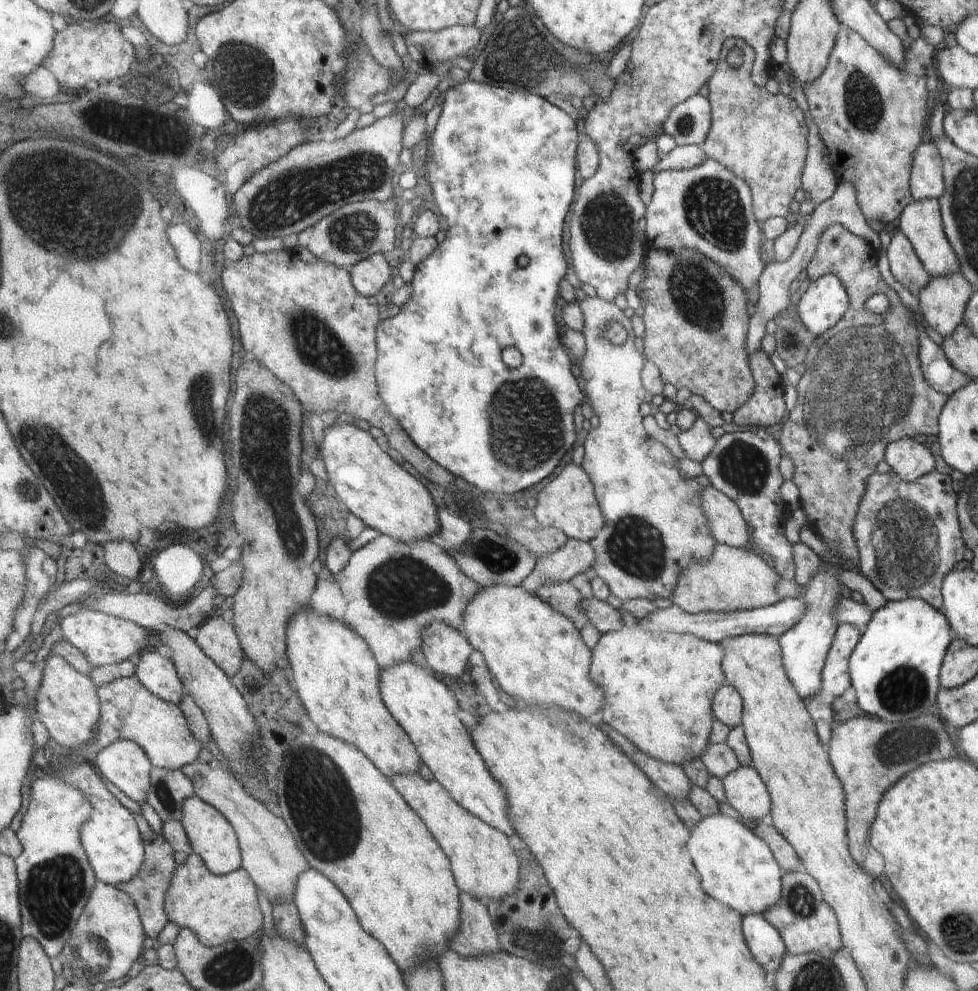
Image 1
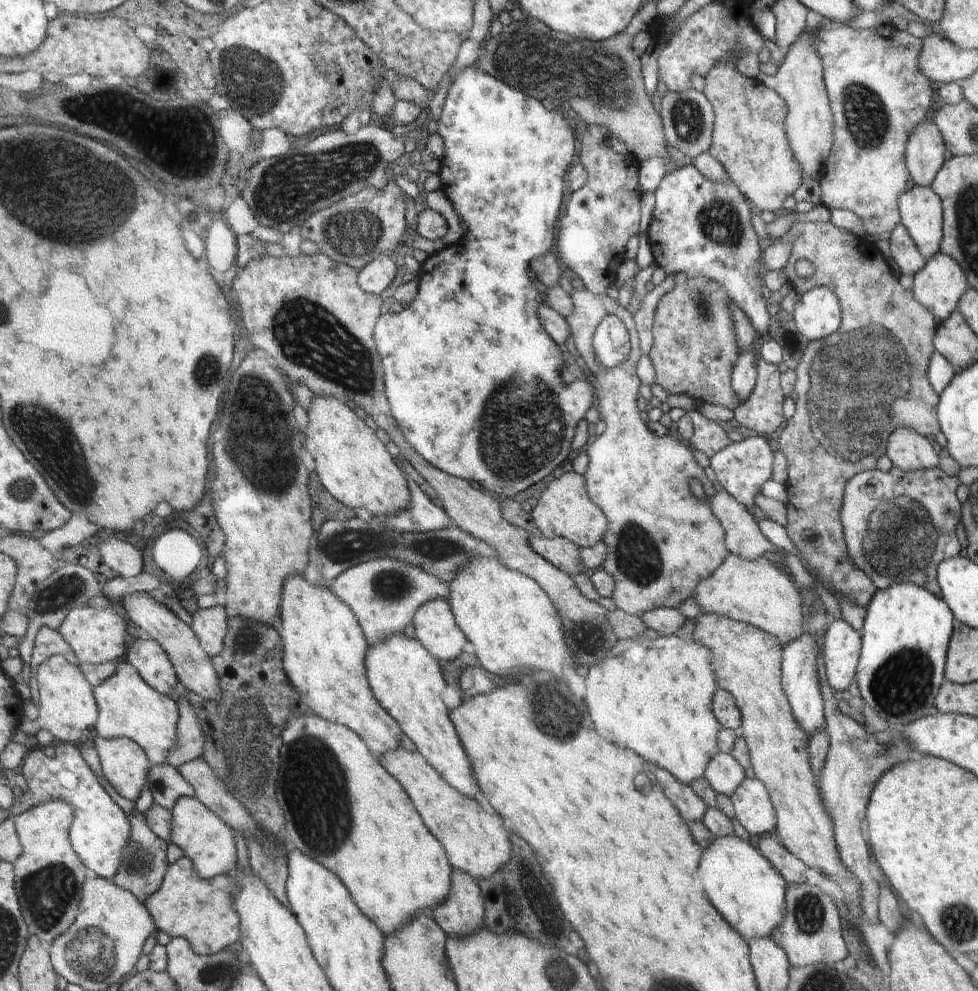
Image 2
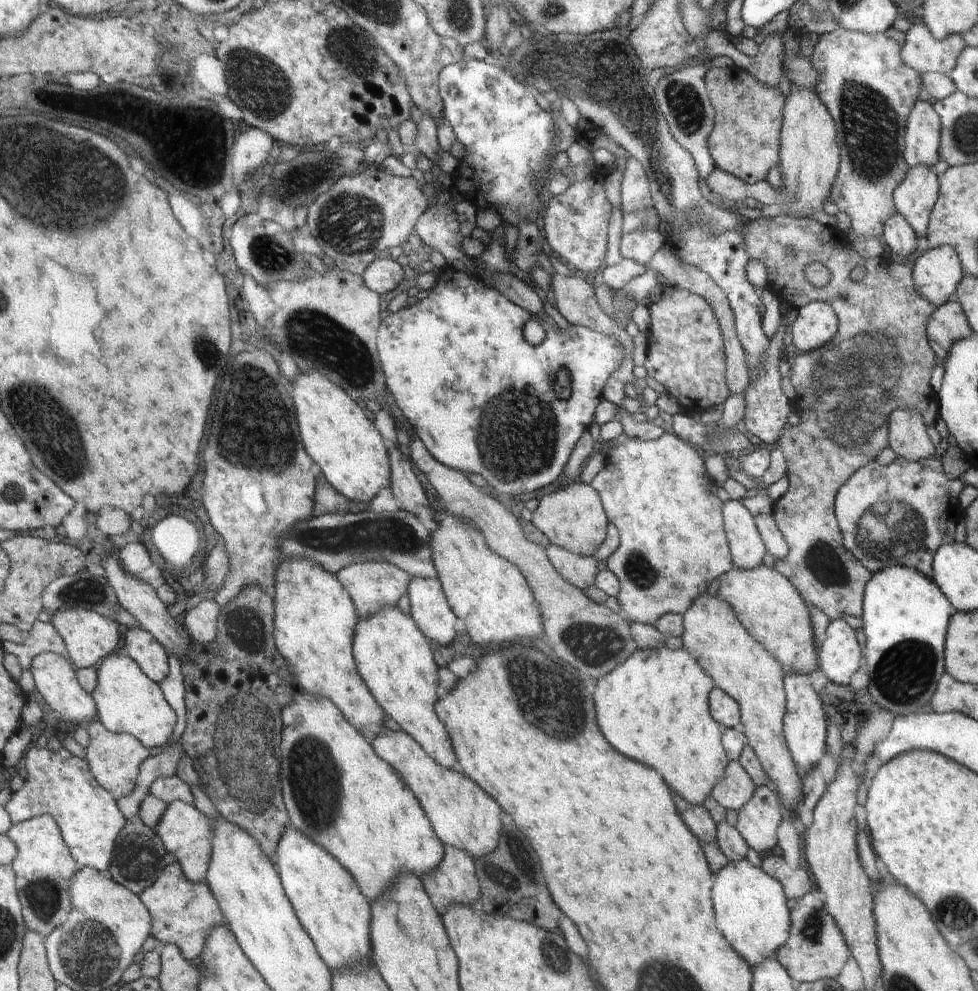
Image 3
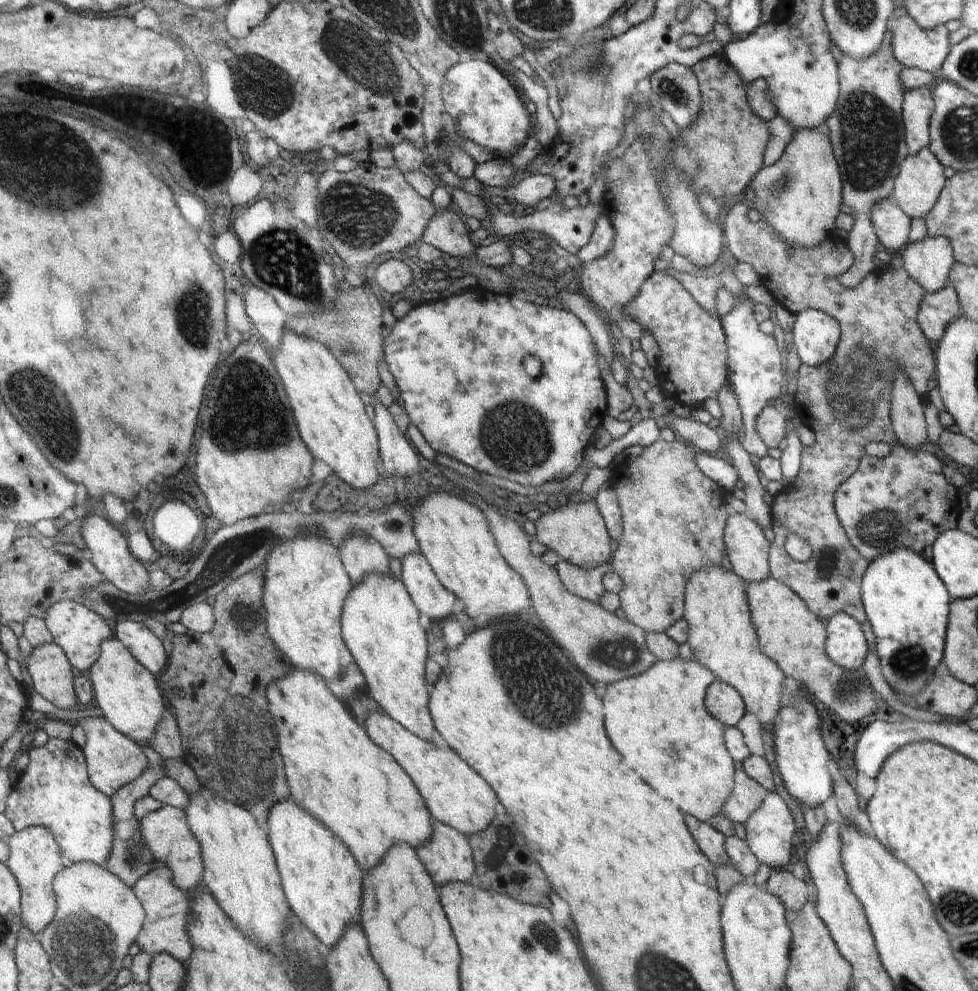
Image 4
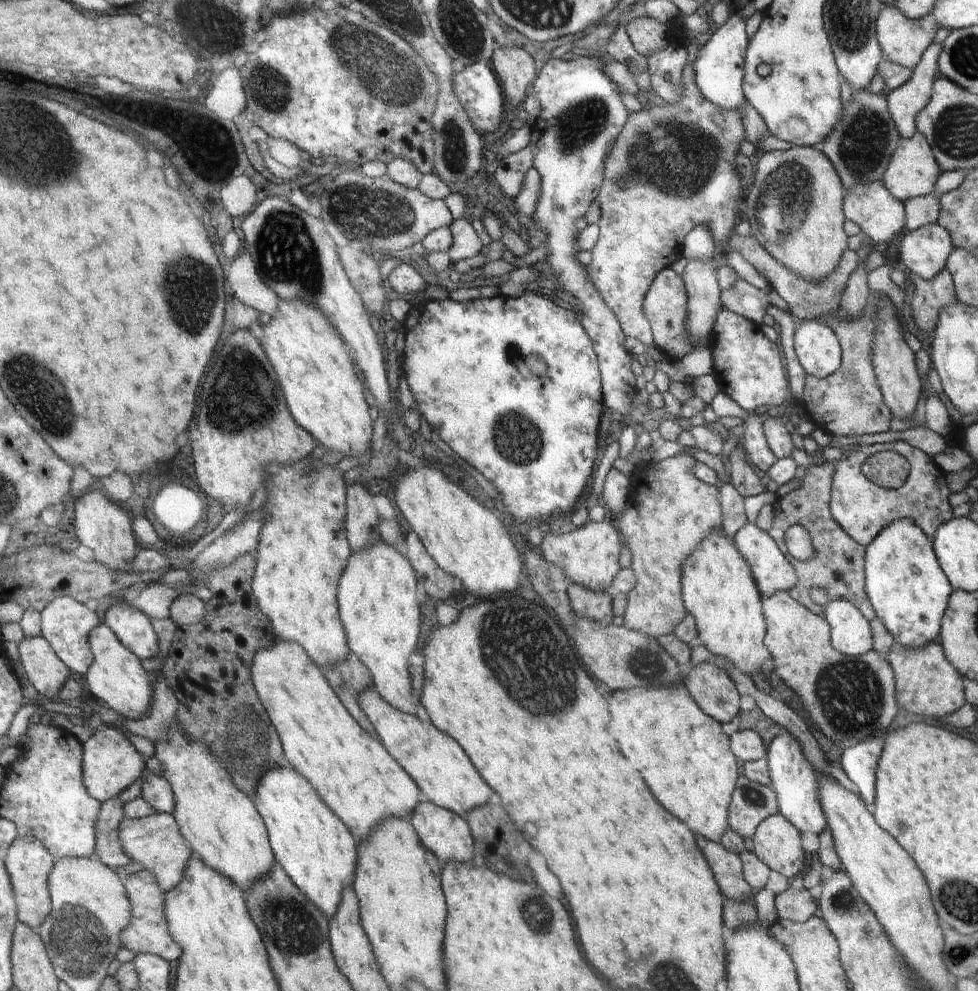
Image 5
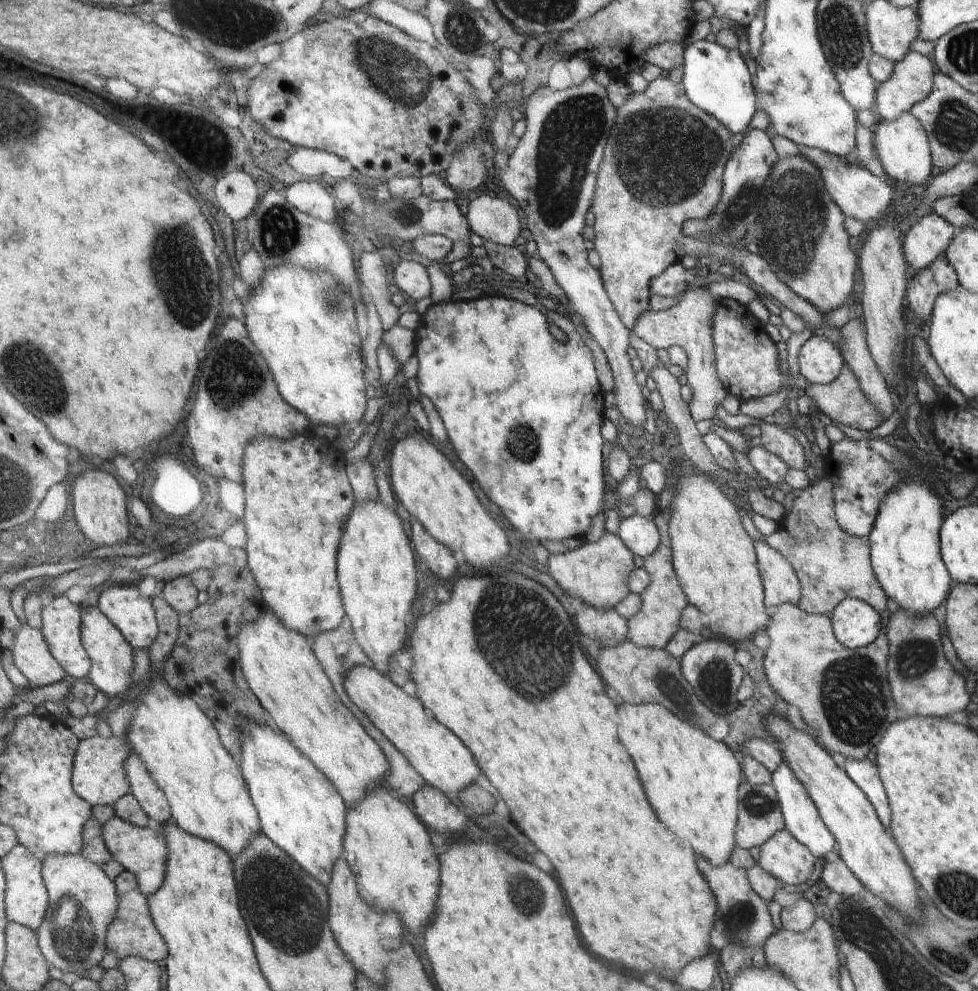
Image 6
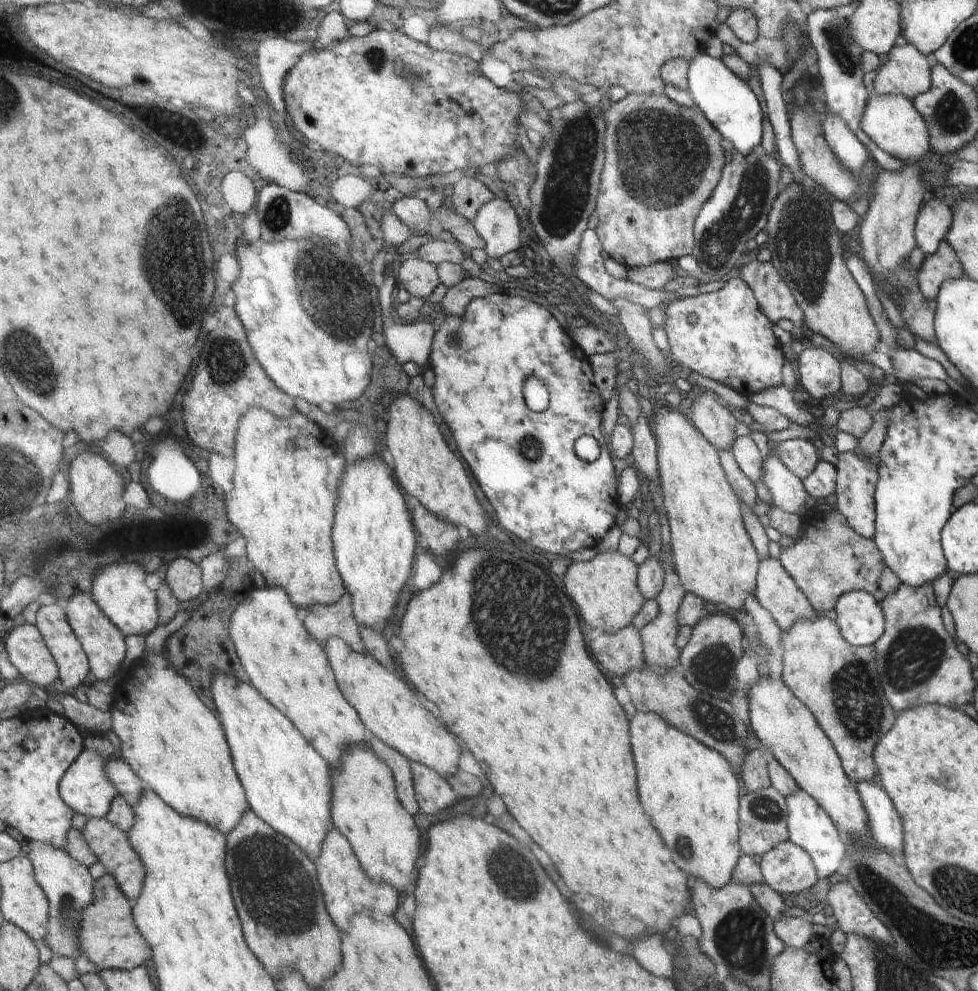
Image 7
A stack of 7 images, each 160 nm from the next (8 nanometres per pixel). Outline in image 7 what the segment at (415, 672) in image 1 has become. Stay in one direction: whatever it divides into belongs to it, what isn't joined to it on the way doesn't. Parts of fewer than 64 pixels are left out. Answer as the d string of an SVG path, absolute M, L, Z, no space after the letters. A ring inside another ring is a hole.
M376 450L369 459L362 459L357 463L347 462L346 472L338 490L338 524L334 527L334 552L338 552L338 572L346 576L345 588L352 597L352 610L358 626L378 624L386 618L390 618L392 608L398 600L400 588L406 584L408 576L412 575L415 562L414 550L416 550L416 536L410 522L410 516L406 512L404 496L394 482L388 466Z

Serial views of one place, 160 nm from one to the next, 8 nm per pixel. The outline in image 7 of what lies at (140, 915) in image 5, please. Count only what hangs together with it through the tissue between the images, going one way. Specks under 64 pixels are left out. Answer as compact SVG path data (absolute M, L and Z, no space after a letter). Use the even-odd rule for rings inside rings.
M105 873L96 880L94 894L96 899L93 900L92 906L84 910L82 916L84 920L80 928L80 955L94 962L99 972L104 969L129 971L140 965L150 964L152 949L137 928L136 918L133 912L130 912L128 898L121 891L116 878L110 873Z

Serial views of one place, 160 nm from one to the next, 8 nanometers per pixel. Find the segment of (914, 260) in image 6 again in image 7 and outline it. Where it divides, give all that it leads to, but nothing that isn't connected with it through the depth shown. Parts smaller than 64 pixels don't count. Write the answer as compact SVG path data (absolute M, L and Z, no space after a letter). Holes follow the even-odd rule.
M931 198L917 220L917 243L926 255L933 255L945 242L953 222L953 211L943 200Z

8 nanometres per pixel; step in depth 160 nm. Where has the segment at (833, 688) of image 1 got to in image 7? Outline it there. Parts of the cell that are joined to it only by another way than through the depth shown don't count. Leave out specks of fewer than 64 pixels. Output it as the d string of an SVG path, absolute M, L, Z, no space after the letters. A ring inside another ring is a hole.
M866 591L841 595L831 615L840 626L841 635L854 646L872 646L883 635L884 617L880 604Z

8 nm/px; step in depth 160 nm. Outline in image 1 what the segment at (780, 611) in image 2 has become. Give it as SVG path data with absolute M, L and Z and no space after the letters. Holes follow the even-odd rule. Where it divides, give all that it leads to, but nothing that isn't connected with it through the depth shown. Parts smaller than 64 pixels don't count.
M718 543L707 563L694 561L685 568L671 599L674 604L689 613L702 611L727 613L757 609L772 606L782 600L777 593L780 579L781 576L772 560L751 547L737 549Z

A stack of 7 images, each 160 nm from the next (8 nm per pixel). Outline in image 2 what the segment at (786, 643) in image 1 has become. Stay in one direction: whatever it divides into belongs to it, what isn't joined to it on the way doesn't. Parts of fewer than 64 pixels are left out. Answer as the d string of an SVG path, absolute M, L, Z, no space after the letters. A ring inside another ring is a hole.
M804 630L802 636L790 644L781 646L784 649L781 660L781 676L785 686L786 697L793 706L797 720L802 728L812 737L816 732L822 732L825 728L822 692L820 689L820 674L818 674L818 642L816 638Z

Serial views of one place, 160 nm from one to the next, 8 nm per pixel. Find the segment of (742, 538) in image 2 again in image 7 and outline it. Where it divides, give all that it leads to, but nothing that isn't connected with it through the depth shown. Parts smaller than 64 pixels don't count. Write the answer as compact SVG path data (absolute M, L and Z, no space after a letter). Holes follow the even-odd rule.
M770 556L768 559L761 560L760 562L760 570L757 572L757 588L753 595L770 612L770 616L776 620L778 628L783 633L788 632L793 627L793 624L799 620L813 621L820 616L817 609L813 607L809 597L802 592L797 581L789 575L789 572L786 572L781 561Z

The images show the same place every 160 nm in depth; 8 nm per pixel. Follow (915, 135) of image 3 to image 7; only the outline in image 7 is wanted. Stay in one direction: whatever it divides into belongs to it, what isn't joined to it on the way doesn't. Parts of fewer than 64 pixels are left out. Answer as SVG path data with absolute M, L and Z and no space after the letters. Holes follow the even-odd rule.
M912 43L894 46L874 79L877 95L904 95L911 100L930 90L930 64Z

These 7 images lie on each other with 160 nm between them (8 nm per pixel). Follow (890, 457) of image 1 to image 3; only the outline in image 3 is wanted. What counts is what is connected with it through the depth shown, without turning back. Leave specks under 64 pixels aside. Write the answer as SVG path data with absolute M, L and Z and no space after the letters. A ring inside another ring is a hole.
M898 410L890 420L890 448L898 458L922 463L930 460L934 446L924 426L924 418L914 410Z

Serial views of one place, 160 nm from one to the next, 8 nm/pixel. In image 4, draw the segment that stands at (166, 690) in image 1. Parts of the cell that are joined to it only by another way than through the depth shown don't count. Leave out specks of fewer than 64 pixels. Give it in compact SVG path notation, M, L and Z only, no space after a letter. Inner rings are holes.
M118 621L116 638L141 661L154 676L166 666L166 652L162 642L143 623L138 621Z

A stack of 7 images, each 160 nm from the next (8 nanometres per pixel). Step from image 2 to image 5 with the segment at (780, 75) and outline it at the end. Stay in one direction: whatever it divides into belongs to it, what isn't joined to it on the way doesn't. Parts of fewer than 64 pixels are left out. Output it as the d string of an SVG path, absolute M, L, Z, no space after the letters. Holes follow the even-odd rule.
M797 147L783 151L766 151L754 159L755 176L748 187L746 218L754 235L784 266L807 281L823 281L837 270L846 246L844 198L846 190L837 169L818 147Z

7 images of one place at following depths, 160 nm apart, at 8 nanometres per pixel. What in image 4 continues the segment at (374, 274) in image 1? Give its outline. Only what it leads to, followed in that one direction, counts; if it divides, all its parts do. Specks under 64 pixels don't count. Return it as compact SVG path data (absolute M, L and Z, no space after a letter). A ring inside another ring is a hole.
M400 259L382 262L376 270L376 287L387 297L407 291L413 282L410 267Z

